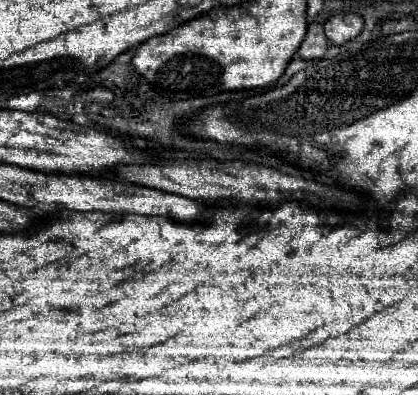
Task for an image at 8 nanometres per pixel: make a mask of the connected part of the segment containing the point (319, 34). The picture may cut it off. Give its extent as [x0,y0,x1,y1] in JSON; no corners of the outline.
[299,23,327,61]

